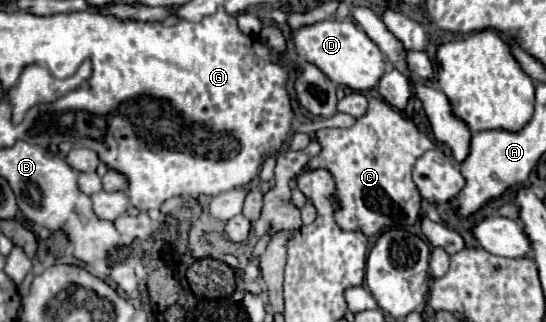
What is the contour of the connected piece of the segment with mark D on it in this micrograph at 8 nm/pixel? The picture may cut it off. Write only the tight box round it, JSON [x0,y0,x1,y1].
[293,20,385,90]

